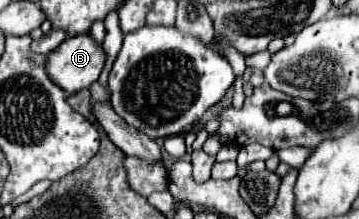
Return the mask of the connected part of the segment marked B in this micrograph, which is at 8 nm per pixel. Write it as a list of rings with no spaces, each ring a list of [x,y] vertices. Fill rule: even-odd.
[[[89,33],[67,37],[47,57],[47,73],[69,95],[89,89],[105,67],[105,49]]]

